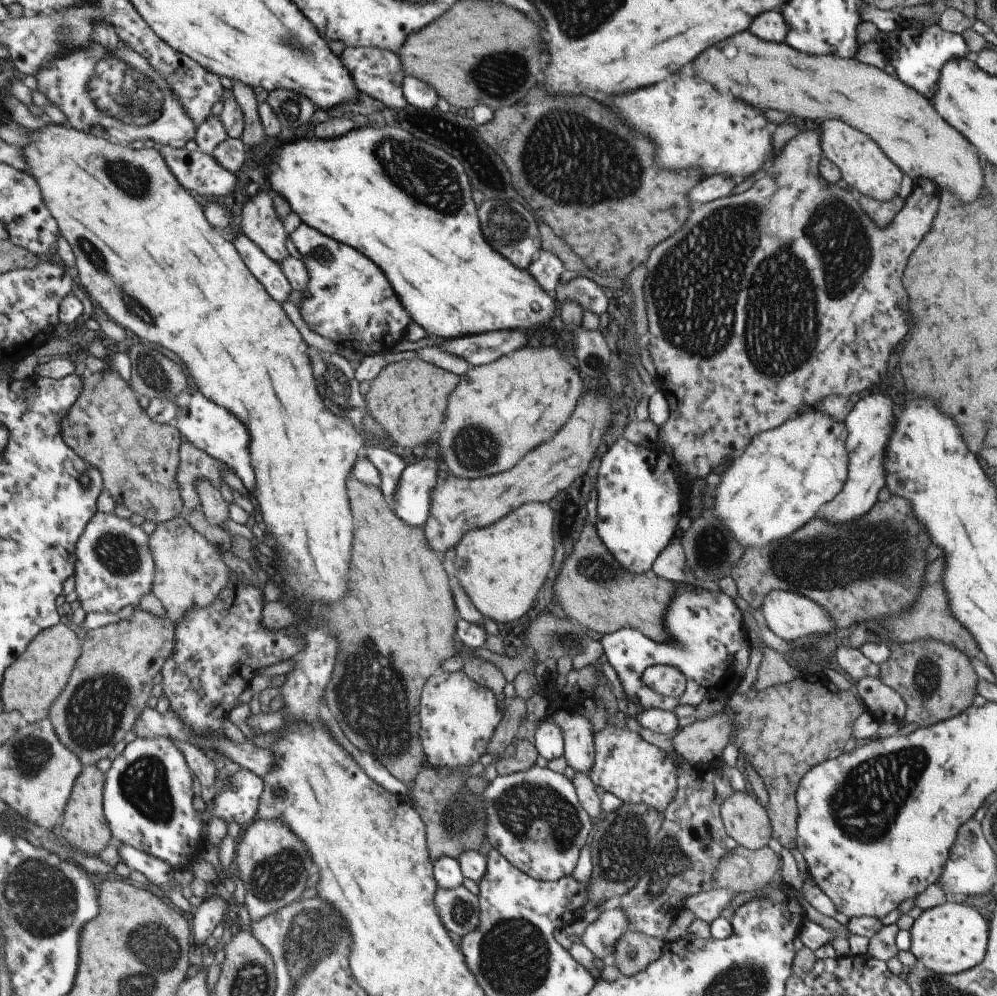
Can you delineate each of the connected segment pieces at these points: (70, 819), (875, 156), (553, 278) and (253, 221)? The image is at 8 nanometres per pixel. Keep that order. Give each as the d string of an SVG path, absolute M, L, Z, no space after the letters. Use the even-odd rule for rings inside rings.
M96 765L83 768L74 784L70 798L67 800L61 823L57 828L58 835L70 847L77 848L80 853L86 853L93 857L115 842L103 811L104 786L105 774Z
M827 119L821 124L820 141L823 156L836 164L840 178L857 195L876 198L878 202L888 202L900 193L903 173L880 148L878 144L848 124L840 120Z
M542 247L535 260L528 266L527 272L530 272L534 280L538 280L542 288L554 294L564 270L562 260Z
M264 190L249 196L239 215L244 236L248 236L268 258L278 264L290 256L286 247L289 235L282 221L274 209L272 198Z

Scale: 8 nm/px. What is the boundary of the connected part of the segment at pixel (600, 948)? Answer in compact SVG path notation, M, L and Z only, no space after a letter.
M615 902L606 906L600 916L586 927L580 935L582 944L592 952L592 955L607 963L614 954L614 946L618 938L630 929L630 922L624 910Z

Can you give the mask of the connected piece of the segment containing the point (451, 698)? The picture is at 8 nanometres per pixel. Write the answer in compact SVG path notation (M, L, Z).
M462 670L452 673L440 671L436 676L430 676L430 680L424 684L424 690L422 690L419 718L420 744L424 750L426 765L436 769L438 767L462 767L478 762L482 752L486 752L486 746L490 744L490 738L494 736L502 718L502 706L498 706L498 700L492 690L486 688L485 685L478 684Z

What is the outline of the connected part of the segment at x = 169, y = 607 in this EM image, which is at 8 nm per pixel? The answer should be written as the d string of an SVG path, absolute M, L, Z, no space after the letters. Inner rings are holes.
M182 516L170 518L156 526L150 534L149 548L155 565L155 574L152 584L152 593L164 606L166 617L175 625L182 620L182 616L190 608L204 608L210 606L220 592L230 584L230 569L222 560L221 552L212 546L202 534L199 534L183 519Z

